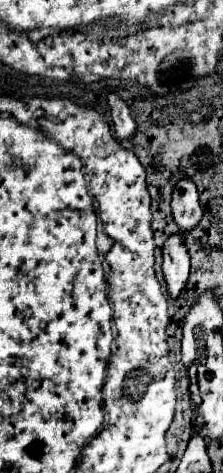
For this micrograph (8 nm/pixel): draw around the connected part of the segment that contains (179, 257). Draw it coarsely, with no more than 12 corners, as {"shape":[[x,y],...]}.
{"shape":[[179,235],[163,245],[167,293],[177,299],[187,287],[189,257]]}

